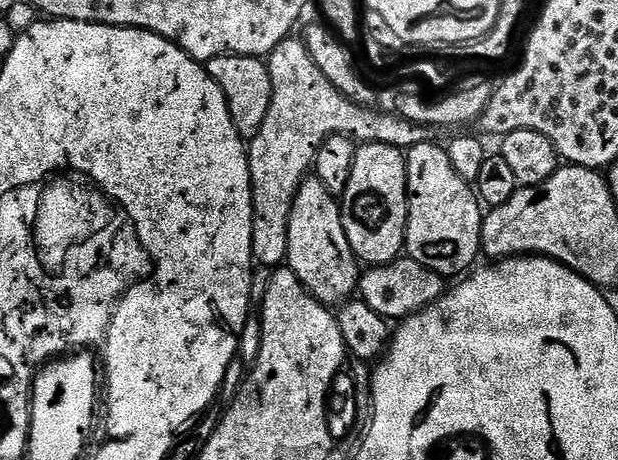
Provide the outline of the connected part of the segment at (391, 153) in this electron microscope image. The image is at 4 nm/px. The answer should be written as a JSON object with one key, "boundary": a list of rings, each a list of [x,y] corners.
{"boundary":[[[367,142],[358,145],[355,152],[355,164],[351,164],[351,180],[347,180],[345,193],[340,195],[343,232],[351,244],[358,262],[366,267],[382,266],[402,257],[405,250],[405,229],[409,219],[409,181],[405,171],[406,155],[382,142]]]}

